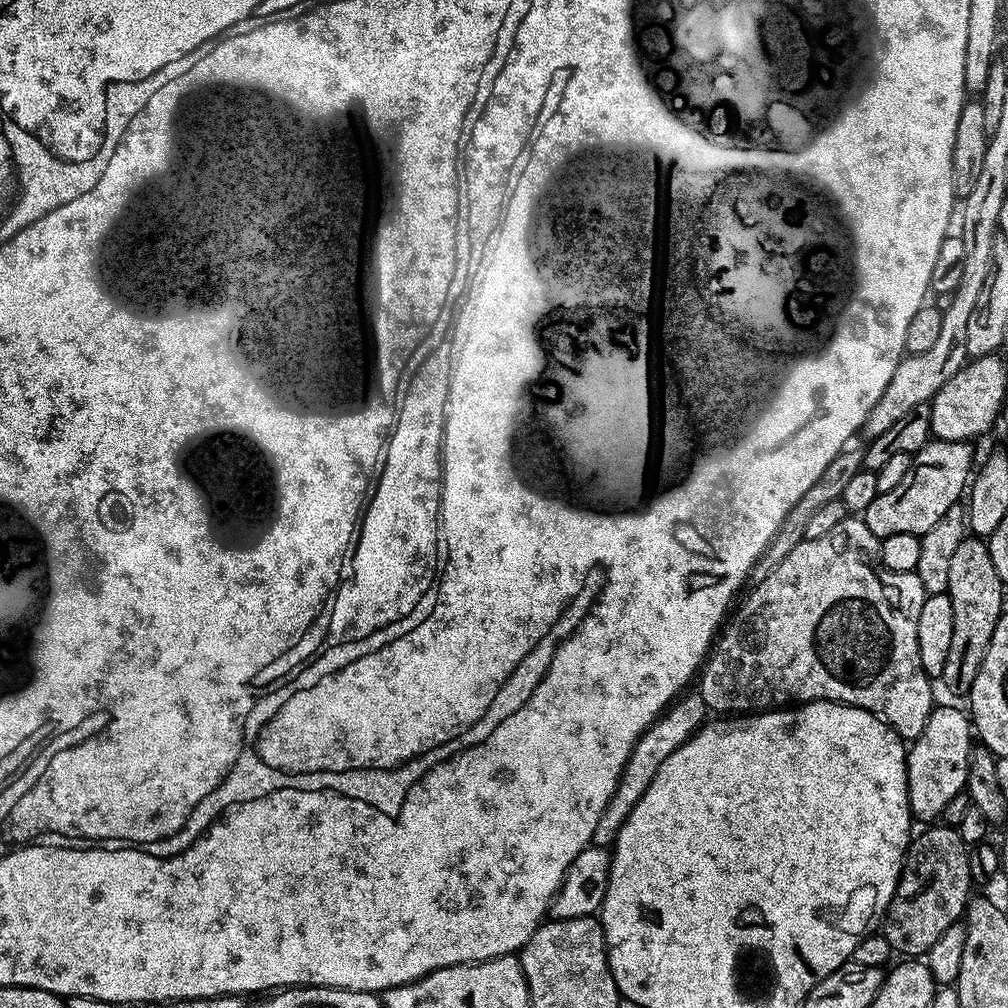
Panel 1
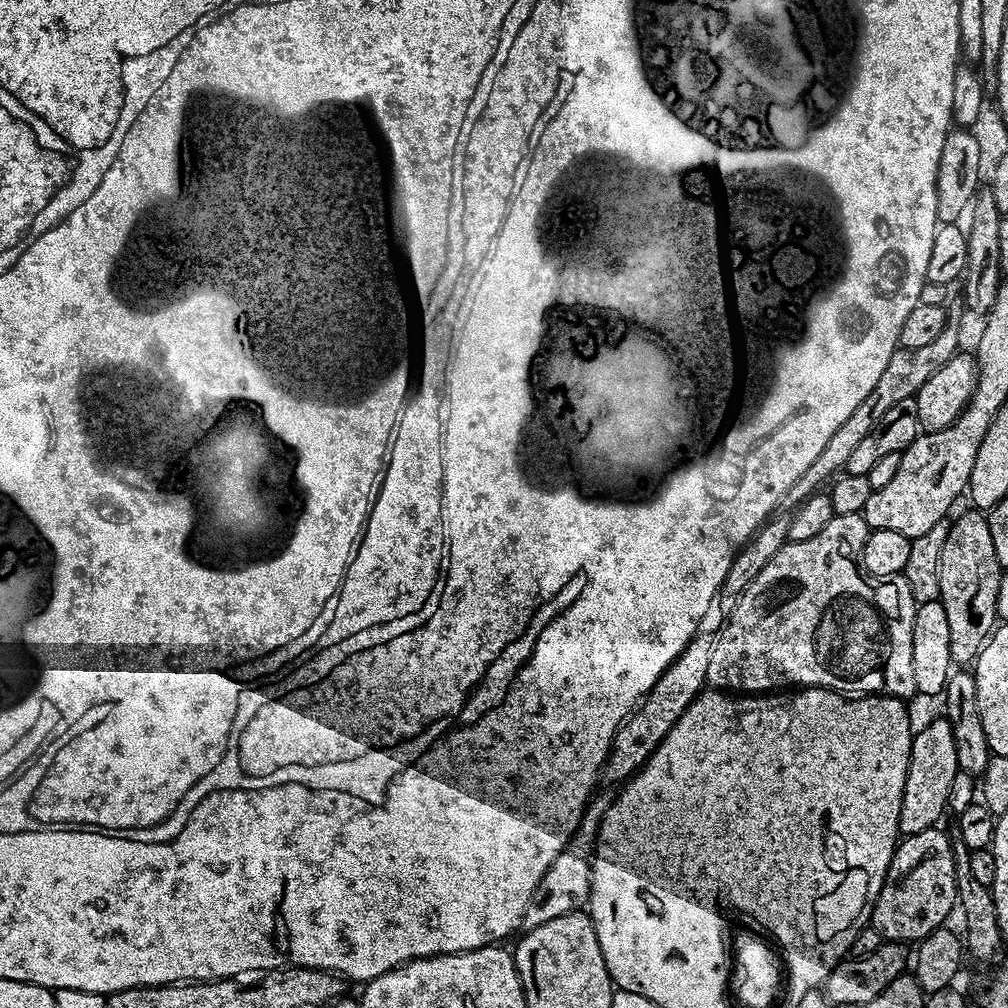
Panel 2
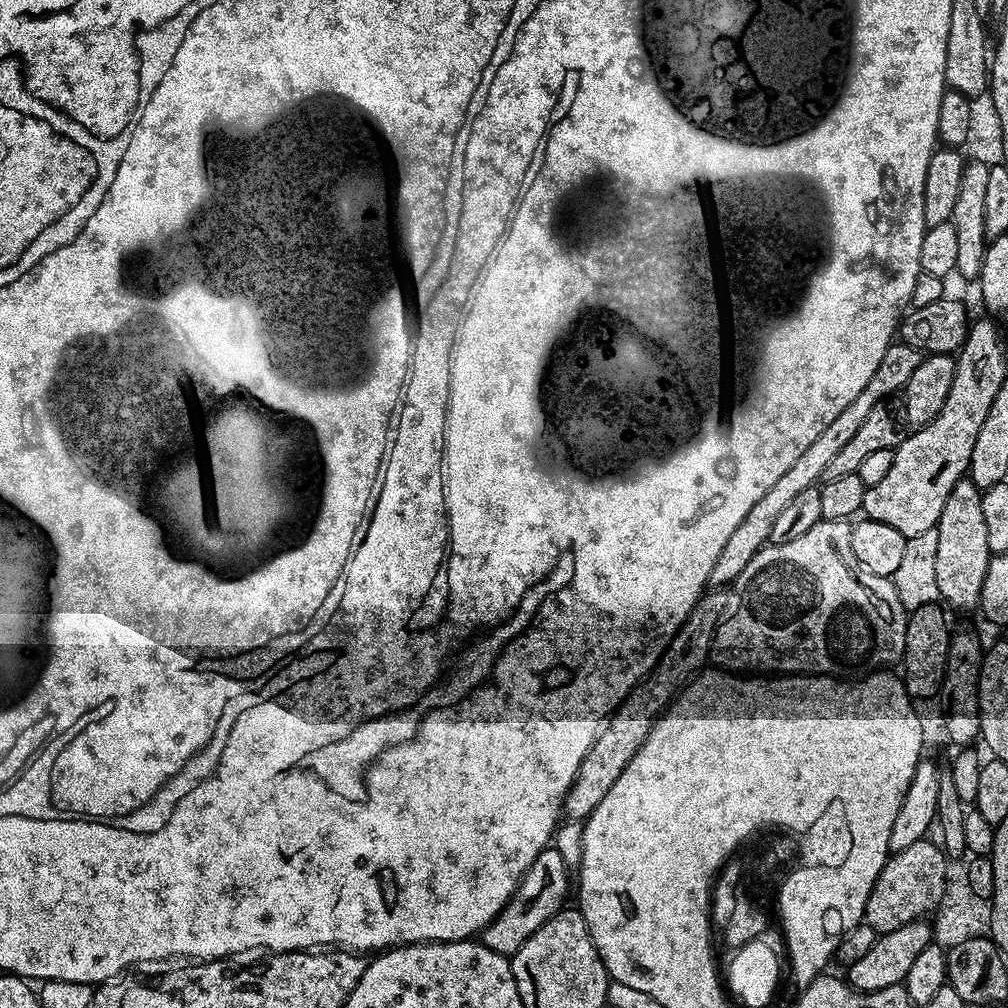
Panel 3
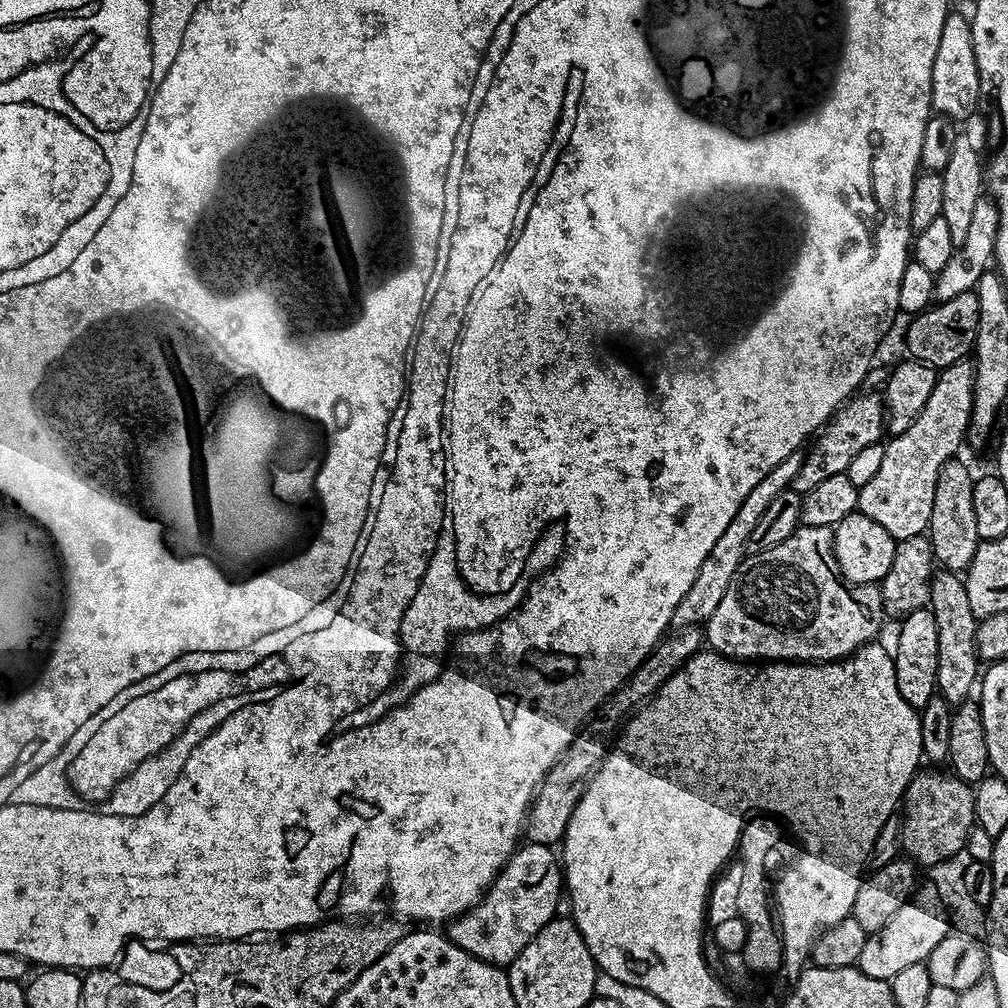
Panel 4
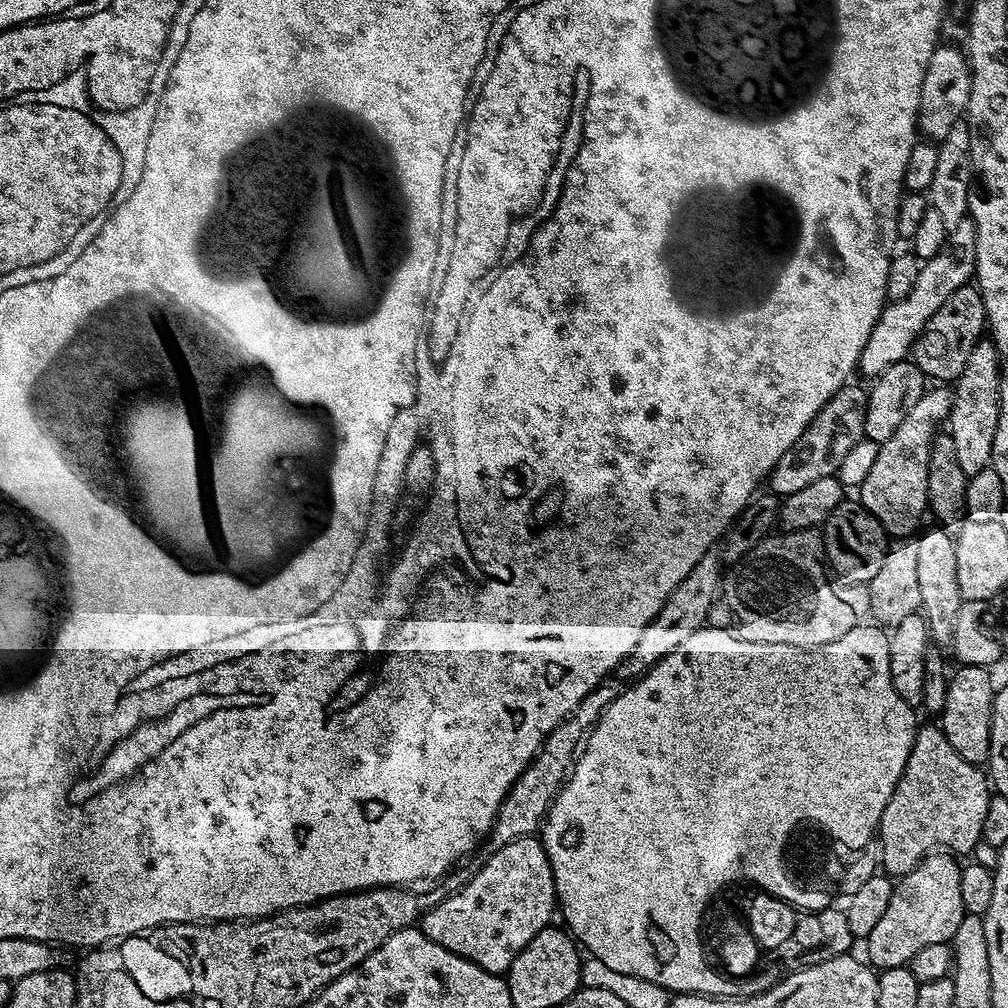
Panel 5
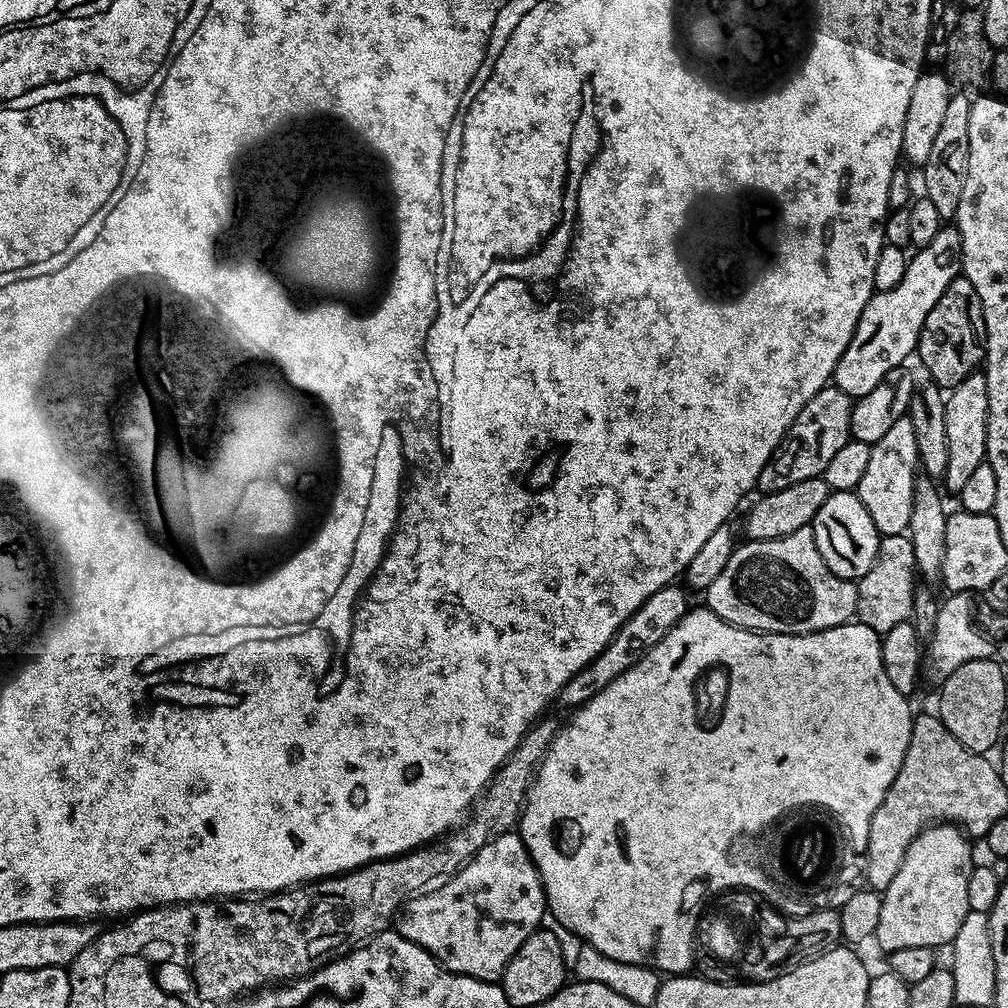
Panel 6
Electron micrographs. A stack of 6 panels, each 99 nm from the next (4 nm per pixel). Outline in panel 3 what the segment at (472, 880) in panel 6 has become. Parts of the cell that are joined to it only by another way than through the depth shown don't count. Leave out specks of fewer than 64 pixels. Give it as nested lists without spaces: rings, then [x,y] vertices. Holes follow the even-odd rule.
[[[551,846],[544,848],[542,854],[534,858],[530,870],[526,870],[526,874],[520,879],[520,884],[514,890],[510,902],[506,902],[498,918],[494,918],[494,922],[485,926],[482,942],[498,954],[509,958],[515,956],[522,942],[526,942],[526,938],[530,938],[530,934],[534,934],[538,926],[545,924],[554,913],[565,907],[567,900],[564,899],[568,896],[568,876],[570,876],[570,869],[562,862],[558,850],[554,850]]]

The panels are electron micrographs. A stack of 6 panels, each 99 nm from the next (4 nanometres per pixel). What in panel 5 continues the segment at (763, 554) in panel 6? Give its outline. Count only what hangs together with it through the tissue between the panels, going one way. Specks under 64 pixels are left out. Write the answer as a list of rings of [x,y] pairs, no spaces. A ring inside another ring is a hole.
[[[819,531],[784,532],[780,536],[776,535],[769,535],[768,539],[754,546],[750,554],[727,569],[718,602],[712,606],[711,627],[724,628],[750,642],[817,648],[842,638],[842,634],[854,630],[854,626],[865,623],[870,606],[867,587],[834,578],[828,565],[824,538]]]

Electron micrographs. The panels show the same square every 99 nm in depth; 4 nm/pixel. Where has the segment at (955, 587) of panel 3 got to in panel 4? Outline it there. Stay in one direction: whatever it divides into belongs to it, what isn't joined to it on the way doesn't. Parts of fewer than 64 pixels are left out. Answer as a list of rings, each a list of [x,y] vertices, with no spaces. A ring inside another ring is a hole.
[[[960,458],[948,460],[938,474],[938,486],[934,486],[934,510],[930,510],[930,522],[926,533],[932,543],[935,563],[941,569],[963,574],[974,558],[974,550],[980,545],[978,530],[974,527],[974,472]]]

